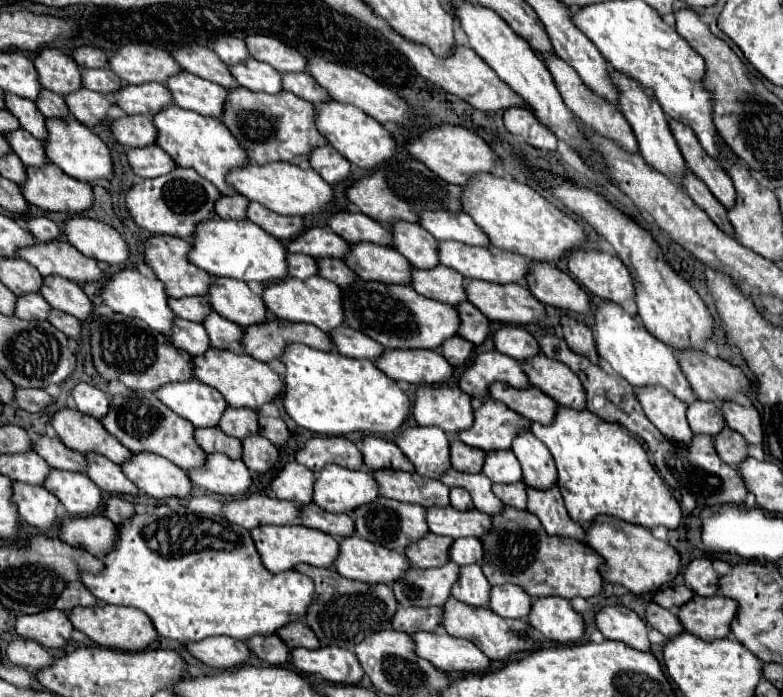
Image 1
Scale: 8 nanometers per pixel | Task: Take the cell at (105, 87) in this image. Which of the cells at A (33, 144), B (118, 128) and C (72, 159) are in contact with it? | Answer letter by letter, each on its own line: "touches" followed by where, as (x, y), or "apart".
A: apart
B: apart
C: apart

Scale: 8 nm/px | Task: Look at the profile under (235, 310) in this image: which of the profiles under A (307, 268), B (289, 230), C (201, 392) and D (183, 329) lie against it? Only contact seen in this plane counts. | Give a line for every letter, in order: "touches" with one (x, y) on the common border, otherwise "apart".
A: apart
B: apart
C: apart
D: apart

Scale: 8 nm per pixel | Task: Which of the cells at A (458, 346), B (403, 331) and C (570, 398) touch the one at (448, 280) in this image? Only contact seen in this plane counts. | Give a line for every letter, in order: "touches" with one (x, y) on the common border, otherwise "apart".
A: apart
B: touches (430, 298)
C: apart

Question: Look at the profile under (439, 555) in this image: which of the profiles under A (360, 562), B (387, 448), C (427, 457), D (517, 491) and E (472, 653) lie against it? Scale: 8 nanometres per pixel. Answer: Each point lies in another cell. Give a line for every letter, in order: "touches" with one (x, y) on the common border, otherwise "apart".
A: touches (407, 559)
B: apart
C: apart
D: apart
E: apart

